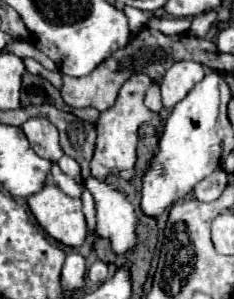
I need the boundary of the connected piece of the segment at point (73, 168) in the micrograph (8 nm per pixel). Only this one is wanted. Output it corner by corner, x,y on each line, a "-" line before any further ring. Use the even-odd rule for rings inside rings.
61,156
61,158
57,160
57,164
59,164
59,168
61,168
63,174
67,174
67,176
75,176
75,178
81,178
79,164
77,164
73,158
69,158
69,156

